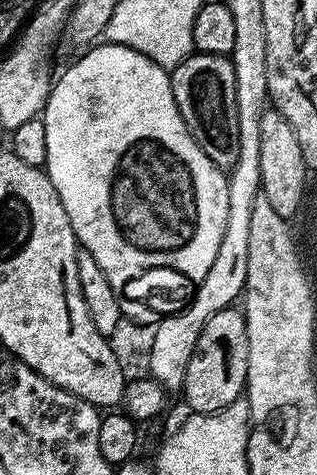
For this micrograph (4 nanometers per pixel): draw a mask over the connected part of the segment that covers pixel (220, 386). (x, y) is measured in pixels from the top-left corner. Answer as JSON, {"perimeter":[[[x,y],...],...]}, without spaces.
{"perimeter":[[[230,308],[223,312],[215,312],[207,324],[203,324],[203,332],[195,344],[195,352],[191,352],[191,364],[187,364],[187,376],[183,387],[183,395],[189,401],[193,414],[220,415],[237,397],[245,394],[247,380],[247,324],[244,313],[240,309]]]}

